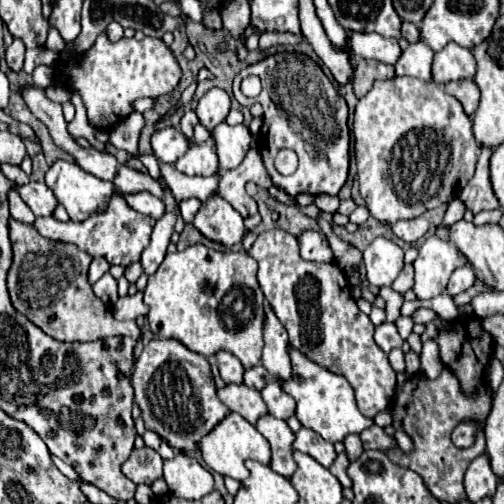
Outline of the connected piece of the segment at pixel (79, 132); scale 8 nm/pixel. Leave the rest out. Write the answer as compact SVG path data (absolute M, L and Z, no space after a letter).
M74 94L74 106L76 106L76 118L68 124L68 134L76 140L76 138L86 138L91 146L100 152L106 153L106 144L99 142L94 138L94 126L88 122L86 118L86 108L82 104L82 98L78 94Z

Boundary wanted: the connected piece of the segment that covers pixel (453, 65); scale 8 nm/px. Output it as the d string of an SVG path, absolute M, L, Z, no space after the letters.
M448 42L440 52L434 54L432 76L438 84L450 80L472 80L476 74L476 60L472 52L456 42Z

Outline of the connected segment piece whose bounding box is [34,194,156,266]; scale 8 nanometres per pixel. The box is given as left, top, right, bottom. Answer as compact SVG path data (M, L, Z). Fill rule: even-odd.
M114 194L108 204L108 210L104 214L94 214L80 224L74 224L72 220L58 222L54 216L50 216L50 218L36 218L34 226L40 230L42 236L46 236L50 240L58 240L58 242L70 242L70 244L78 246L82 252L90 254L92 258L102 256L110 264L128 266L132 262L138 262L142 250L150 244L150 234L152 234L154 222L156 222L154 218L132 210L128 206L128 202L124 200L124 196Z

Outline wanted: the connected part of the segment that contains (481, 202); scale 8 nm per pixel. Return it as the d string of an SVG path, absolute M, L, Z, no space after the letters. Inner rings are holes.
M480 148L476 172L472 180L466 184L466 188L460 192L460 200L474 214L478 214L480 210L498 208L498 198L490 184L490 156L492 156L492 148Z

